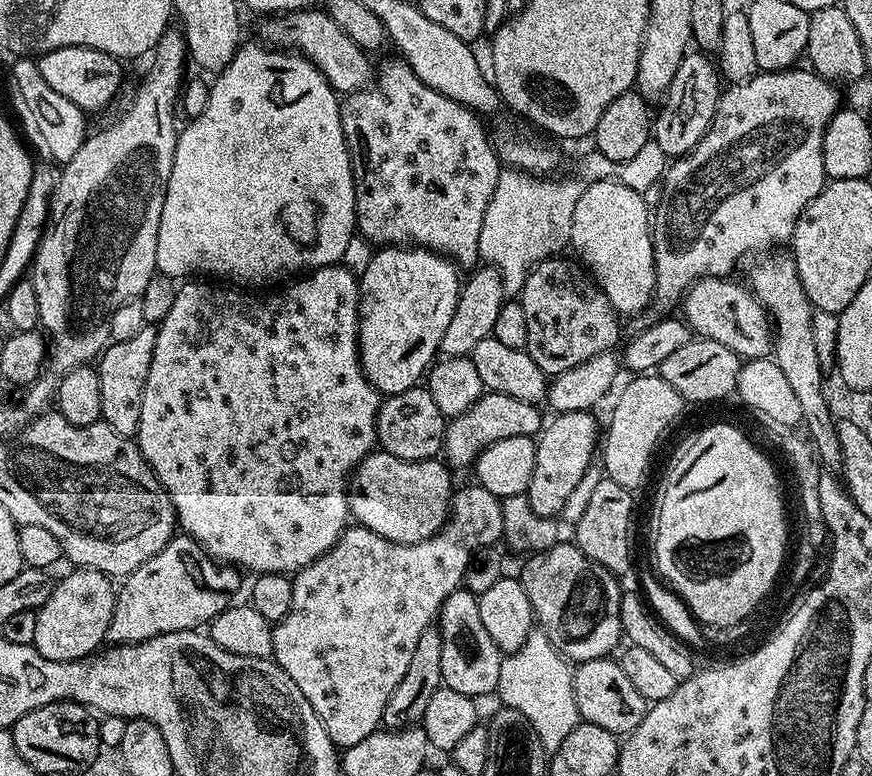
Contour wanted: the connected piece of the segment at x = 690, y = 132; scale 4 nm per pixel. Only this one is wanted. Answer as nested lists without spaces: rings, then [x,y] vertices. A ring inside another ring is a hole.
[[[699,50],[689,51],[678,66],[678,74],[674,74],[674,82],[670,82],[660,113],[655,113],[654,138],[658,146],[662,146],[664,155],[669,158],[684,156],[694,150],[694,146],[698,146],[712,124],[716,107],[720,105],[722,77],[717,65],[708,60],[711,59]]]

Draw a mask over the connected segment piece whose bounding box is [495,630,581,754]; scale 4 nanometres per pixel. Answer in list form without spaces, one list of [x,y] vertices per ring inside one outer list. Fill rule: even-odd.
[[[533,630],[522,642],[517,652],[507,653],[501,659],[498,686],[495,695],[500,696],[499,703],[505,708],[513,708],[522,714],[534,726],[544,751],[551,754],[562,746],[562,741],[581,723],[578,702],[574,702],[574,668],[569,661],[546,638],[546,634]]]

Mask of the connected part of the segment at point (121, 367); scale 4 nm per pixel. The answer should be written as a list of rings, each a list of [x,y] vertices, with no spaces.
[[[143,326],[125,340],[113,339],[98,357],[98,391],[102,394],[100,420],[118,434],[135,437],[142,418],[142,394],[146,390],[146,374],[150,374],[150,358],[154,358],[156,328]]]

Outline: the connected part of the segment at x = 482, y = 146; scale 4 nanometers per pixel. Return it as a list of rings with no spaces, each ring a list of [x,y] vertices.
[[[395,59],[384,60],[378,64],[374,83],[369,87],[361,88],[358,92],[345,95],[340,106],[344,137],[348,143],[348,151],[352,153],[352,173],[356,183],[356,231],[372,246],[428,248],[431,252],[439,252],[440,255],[448,257],[461,269],[471,269],[480,260],[478,234],[482,234],[482,218],[486,218],[486,206],[490,206],[494,186],[498,186],[498,178],[502,171],[500,158],[496,154],[489,133],[488,136],[484,133],[484,128],[480,125],[482,123],[481,117],[477,113],[464,104],[454,102],[450,98],[430,90],[415,76],[410,70],[410,66],[404,63],[403,59]]]

